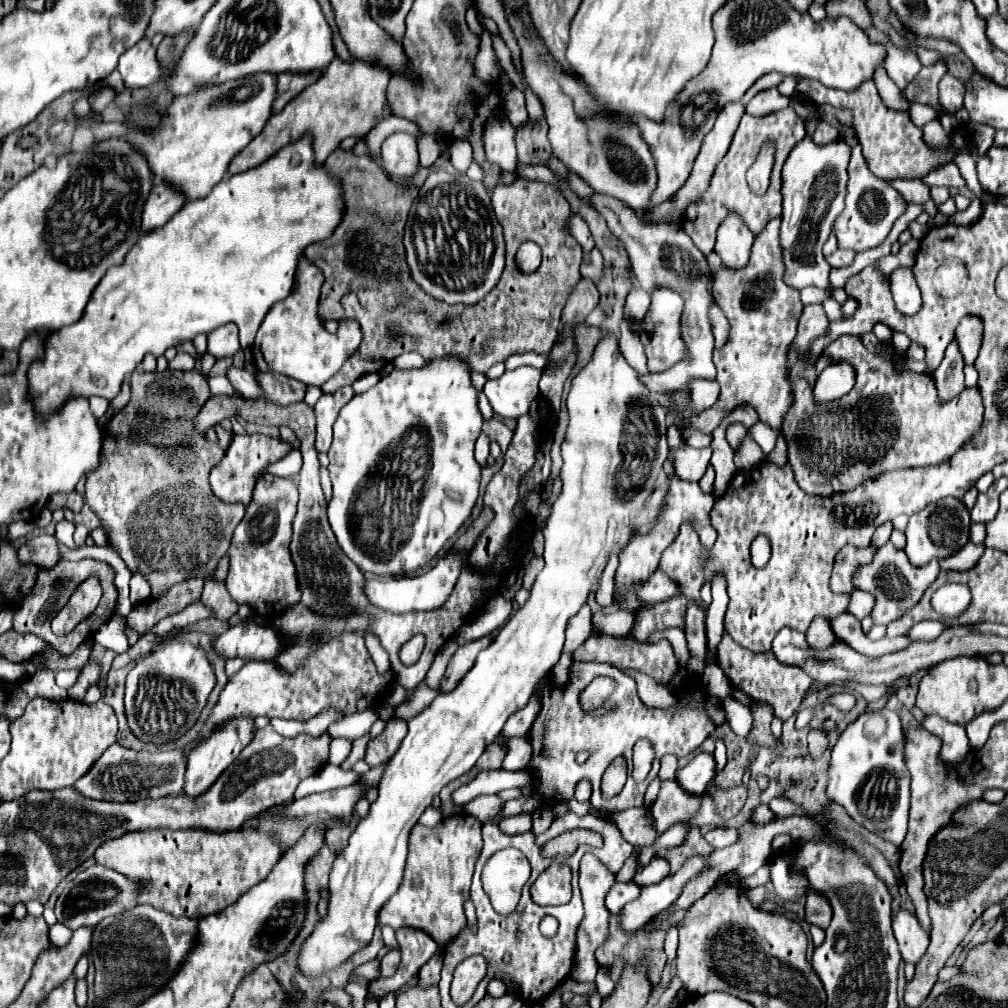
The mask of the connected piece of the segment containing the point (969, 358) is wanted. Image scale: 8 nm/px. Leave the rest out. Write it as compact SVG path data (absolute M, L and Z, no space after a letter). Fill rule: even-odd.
M966 314L956 328L956 338L958 338L958 348L962 350L966 364L972 364L978 356L980 342L982 342L982 322L980 322L980 318Z

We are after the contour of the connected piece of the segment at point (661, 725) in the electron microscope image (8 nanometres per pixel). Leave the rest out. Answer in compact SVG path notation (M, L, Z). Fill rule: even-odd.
M572 660L572 666L570 666L570 670L568 670L568 682L566 682L566 684L556 684L554 678L552 678L552 672L548 672L544 680L546 680L546 682L544 682L542 690L538 692L542 708L540 708L538 716L534 718L532 728L528 730L528 742L530 742L530 746L532 746L532 758L530 758L526 770L528 770L530 776L532 776L532 784L526 786L526 788L520 788L520 796L518 796L518 798L504 802L504 808L500 810L498 820L506 818L506 816L520 814L522 808L524 808L524 804L526 804L532 796L536 796L536 794L540 794L540 792L542 792L544 796L552 796L550 792L556 792L556 790L552 790L552 786L560 786L560 790L566 790L566 786L568 786L566 780L570 780L570 798L572 798L576 784L578 784L580 780L584 780L584 778L592 782L591 803L594 808L602 808L602 810L628 810L628 808L644 806L644 794L646 794L648 782L638 784L638 782L634 782L634 778L631 775L633 766L632 748L634 748L636 740L646 738L646 740L650 740L652 746L656 748L656 758L654 758L654 764L652 764L652 770L650 770L650 780L652 780L652 778L658 774L660 758L662 758L664 754L674 754L674 756L682 758L682 756L686 756L688 752L692 752L692 750L696 748L696 744L700 746L700 744L712 734L712 730L716 728L716 726L712 726L712 720L710 720L704 712L692 710L680 696L678 696L678 704L676 704L674 708L668 708L668 710L646 706L646 704L640 700L640 696L638 696L638 690L636 690L634 680L632 680L630 676L626 676L624 672L620 672L616 666L608 666L608 664L590 664L590 662L584 662L584 660ZM602 674L604 674L604 676L612 676L612 678L618 682L618 688L608 696L608 700L606 700L596 712L586 714L586 712L582 712L582 708L578 706L578 690L584 690L584 688L592 682L592 678L602 676ZM580 750L588 750L588 752L590 752L590 756L588 756L588 760L586 760L584 764L578 764L578 762L576 762L576 756L578 756ZM616 756L626 756L628 778L620 794L610 799L604 799L602 798L600 780L598 780L598 768L600 768L600 764L602 764L602 772L604 772L606 766L608 766L608 762L612 762Z

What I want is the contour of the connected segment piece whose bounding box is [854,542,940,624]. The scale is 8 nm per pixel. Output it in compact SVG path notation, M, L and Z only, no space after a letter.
M888 542L876 550L872 564L858 570L854 584L856 584L856 588L872 592L876 596L876 606L872 608L872 614L870 614L874 624L890 624L892 620L900 618L906 610L916 606L916 602L922 598L924 590L936 580L938 572L940 572L938 560L932 560L930 564L916 568L908 562L908 556L904 554L904 550L898 550L892 542Z

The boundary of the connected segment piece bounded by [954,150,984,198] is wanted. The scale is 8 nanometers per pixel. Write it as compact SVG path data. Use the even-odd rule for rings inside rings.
M960 150L960 154L956 154L956 162L954 162L958 168L960 168L960 174L966 176L966 184L968 188L976 194L976 198L980 198L980 194L984 192L978 178L976 178L976 162L972 158L972 152L970 150Z

